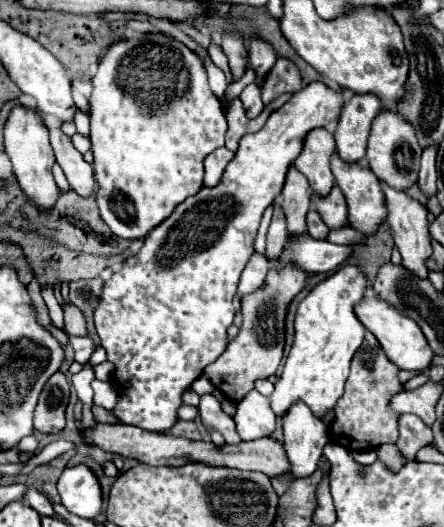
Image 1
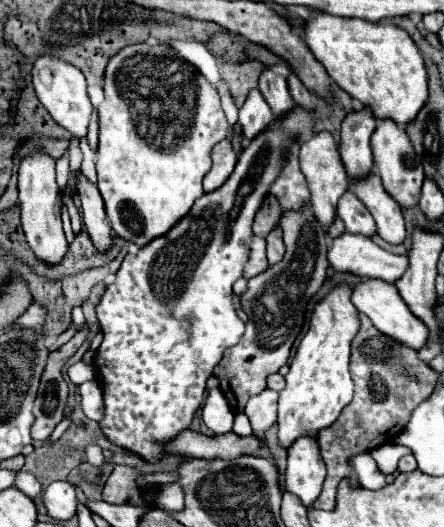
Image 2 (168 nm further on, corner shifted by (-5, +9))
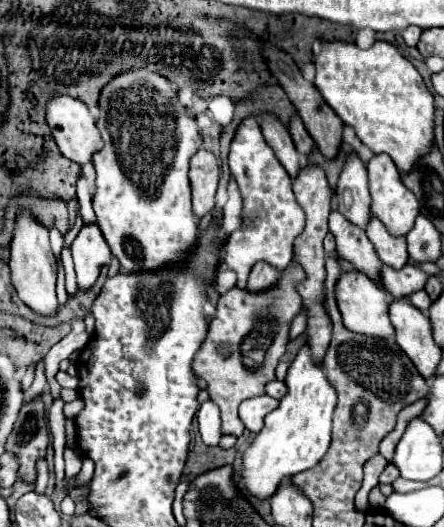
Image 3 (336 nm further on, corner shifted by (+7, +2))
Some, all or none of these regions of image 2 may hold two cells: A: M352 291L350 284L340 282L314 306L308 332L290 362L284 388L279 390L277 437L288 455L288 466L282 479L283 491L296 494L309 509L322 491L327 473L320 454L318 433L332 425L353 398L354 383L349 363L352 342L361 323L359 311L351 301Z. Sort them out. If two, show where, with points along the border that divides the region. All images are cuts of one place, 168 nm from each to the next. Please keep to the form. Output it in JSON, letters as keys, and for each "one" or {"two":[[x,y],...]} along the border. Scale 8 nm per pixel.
{"A":{"two":[[316,437],[305,433],[298,436],[288,448]]}}

